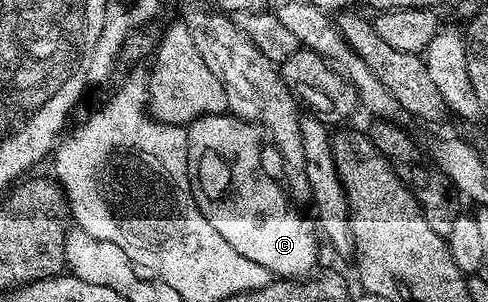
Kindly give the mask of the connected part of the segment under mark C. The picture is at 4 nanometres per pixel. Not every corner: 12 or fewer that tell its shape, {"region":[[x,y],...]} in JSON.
{"region":[[261,128],[186,130],[192,196],[242,257],[311,276],[317,224],[260,164]]}

